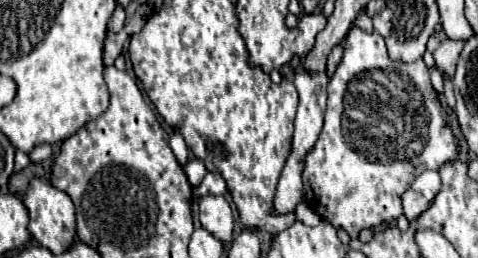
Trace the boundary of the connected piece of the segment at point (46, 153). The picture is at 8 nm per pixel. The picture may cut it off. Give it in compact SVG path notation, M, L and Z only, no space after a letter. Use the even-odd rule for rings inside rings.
M43 143L43 145L37 145L37 147L29 153L29 159L31 159L31 163L41 163L41 161L49 159L51 153L53 153L53 147L47 145L47 143Z

